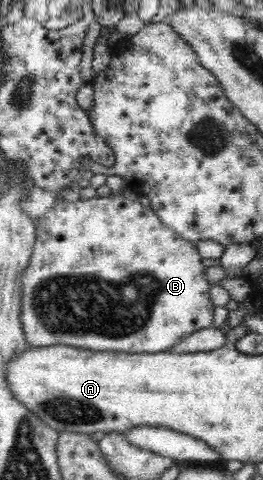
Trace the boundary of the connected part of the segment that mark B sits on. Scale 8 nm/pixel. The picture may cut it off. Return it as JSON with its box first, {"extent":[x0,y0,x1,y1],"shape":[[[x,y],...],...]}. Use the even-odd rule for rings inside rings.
{"extent":[19,194,216,354],"shape":[[[121,194],[111,197],[92,197],[86,201],[55,201],[36,223],[36,239],[30,259],[19,275],[19,324],[22,326],[29,347],[48,347],[68,345],[96,351],[125,351],[133,354],[168,352],[188,335],[212,326],[216,304],[210,298],[210,280],[206,278],[206,269],[202,265],[202,256],[197,244],[182,237],[178,231],[167,227],[150,207],[144,207],[140,201],[124,198]]]}

